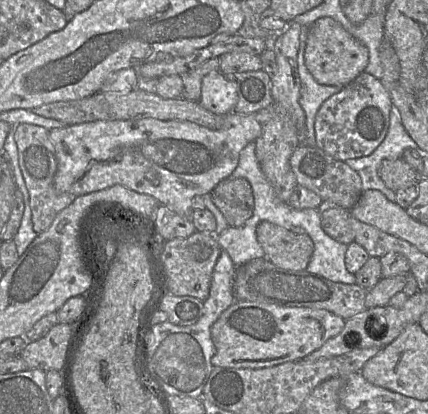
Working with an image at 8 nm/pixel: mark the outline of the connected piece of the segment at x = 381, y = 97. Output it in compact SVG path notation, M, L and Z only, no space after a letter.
M362 72L321 105L314 123L316 146L340 161L368 156L384 140L391 111L392 101L381 80Z

